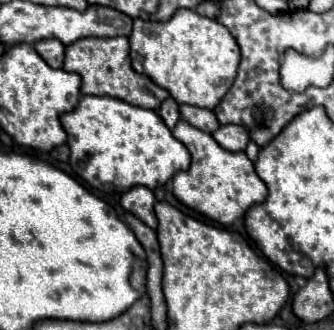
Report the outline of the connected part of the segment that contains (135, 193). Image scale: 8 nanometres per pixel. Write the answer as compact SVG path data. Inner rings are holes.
M132 187L120 199L120 205L126 211L140 217L152 229L156 229L156 225L158 225L158 219L154 213L154 203L156 203L154 191L150 191L148 187Z

